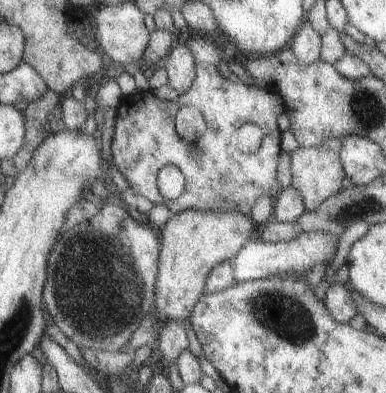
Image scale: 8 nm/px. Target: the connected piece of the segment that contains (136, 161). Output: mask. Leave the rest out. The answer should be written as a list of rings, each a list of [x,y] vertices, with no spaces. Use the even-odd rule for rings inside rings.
[[[189,31],[187,34],[181,35],[178,41],[183,43],[193,58],[194,78],[190,88],[185,93],[180,94],[176,101],[158,99],[150,90],[137,91],[133,95],[124,96],[116,108],[114,139],[110,145],[112,163],[122,174],[122,177],[125,177],[126,183],[129,185],[129,193],[145,198],[153,206],[164,205],[173,215],[187,208],[198,210],[231,208],[240,211],[242,214],[249,214],[253,202],[260,195],[265,194],[274,198],[281,190],[276,182],[275,174],[278,155],[281,151],[281,132],[278,130],[276,119],[283,112],[282,99],[278,93],[262,90],[256,85],[248,86],[242,82],[231,83],[228,79],[224,79],[217,69],[224,56],[212,37],[204,33],[198,33],[198,31]],[[183,106],[196,109],[205,122],[204,132],[196,142],[197,154],[192,154],[194,153],[194,145],[184,143],[175,131],[175,114]],[[244,123],[254,123],[263,134],[260,147],[253,153],[240,153],[236,149],[236,143],[234,143],[234,137],[232,137],[236,133],[236,129]],[[166,165],[174,165],[184,179],[184,190],[176,199],[172,200],[163,199],[158,194],[156,186],[157,171]]]

